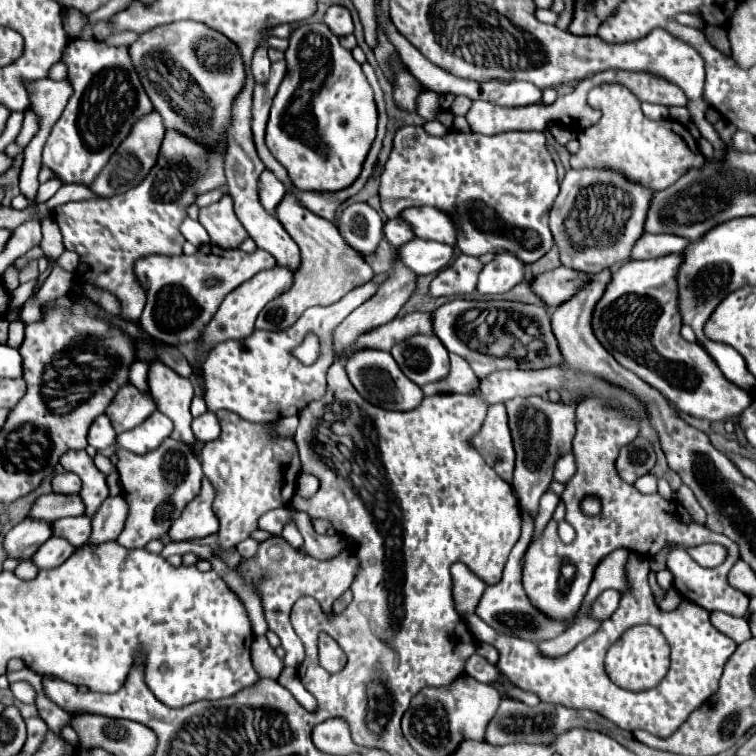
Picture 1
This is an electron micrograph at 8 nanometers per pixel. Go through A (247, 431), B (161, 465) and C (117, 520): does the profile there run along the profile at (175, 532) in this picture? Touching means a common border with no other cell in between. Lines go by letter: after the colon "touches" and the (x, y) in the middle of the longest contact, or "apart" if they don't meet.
A: touches (213, 501)
B: touches (185, 505)
C: apart

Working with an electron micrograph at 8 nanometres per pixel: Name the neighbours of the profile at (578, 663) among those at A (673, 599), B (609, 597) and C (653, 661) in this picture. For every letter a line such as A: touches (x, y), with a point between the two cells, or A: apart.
A: touches (666, 610)
B: touches (614, 610)
C: touches (619, 637)

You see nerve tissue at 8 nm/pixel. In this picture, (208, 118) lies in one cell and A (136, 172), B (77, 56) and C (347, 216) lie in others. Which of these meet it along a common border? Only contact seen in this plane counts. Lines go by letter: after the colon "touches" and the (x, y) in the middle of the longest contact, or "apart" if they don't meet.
A: touches (161, 118)
B: touches (139, 78)
C: apart

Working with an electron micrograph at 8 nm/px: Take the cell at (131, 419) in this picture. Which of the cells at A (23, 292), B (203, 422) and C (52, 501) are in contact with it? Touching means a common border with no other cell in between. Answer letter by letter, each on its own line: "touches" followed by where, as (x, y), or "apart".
A: apart
B: apart
C: apart

